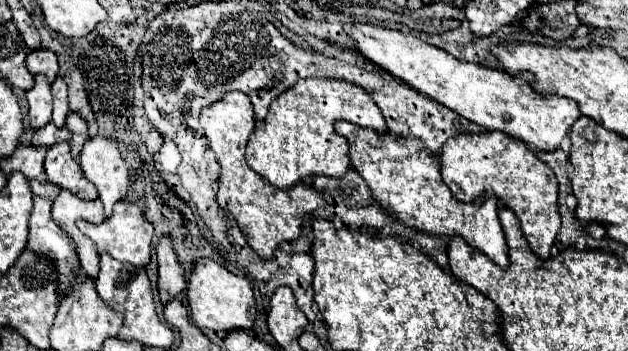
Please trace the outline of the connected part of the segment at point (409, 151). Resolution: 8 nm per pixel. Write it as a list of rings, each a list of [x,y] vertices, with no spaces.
[[[338,120],[336,124],[336,132],[346,136],[350,142],[350,162],[352,166],[360,172],[360,176],[368,182],[374,198],[392,214],[392,218],[404,222],[410,228],[428,232],[428,234],[436,234],[442,238],[452,238],[452,236],[462,236],[470,246],[478,248],[480,252],[484,252],[488,258],[492,258],[498,266],[508,266],[508,246],[506,246],[506,238],[498,220],[498,200],[490,198],[494,194],[486,194],[484,198],[476,198],[474,202],[460,202],[454,198],[454,194],[448,190],[448,186],[444,184],[444,180],[440,178],[440,162],[434,154],[430,154],[424,144],[418,138],[392,138],[388,132],[386,134],[378,134],[374,130],[368,128],[360,128],[354,126],[352,122],[346,120]]]

